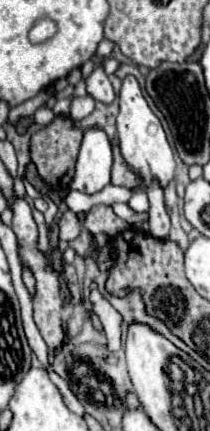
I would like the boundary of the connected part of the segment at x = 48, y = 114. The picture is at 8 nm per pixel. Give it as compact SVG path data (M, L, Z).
M46 106L39 107L35 114L34 114L34 122L45 126L49 124L54 118L56 117L56 114L54 111Z

